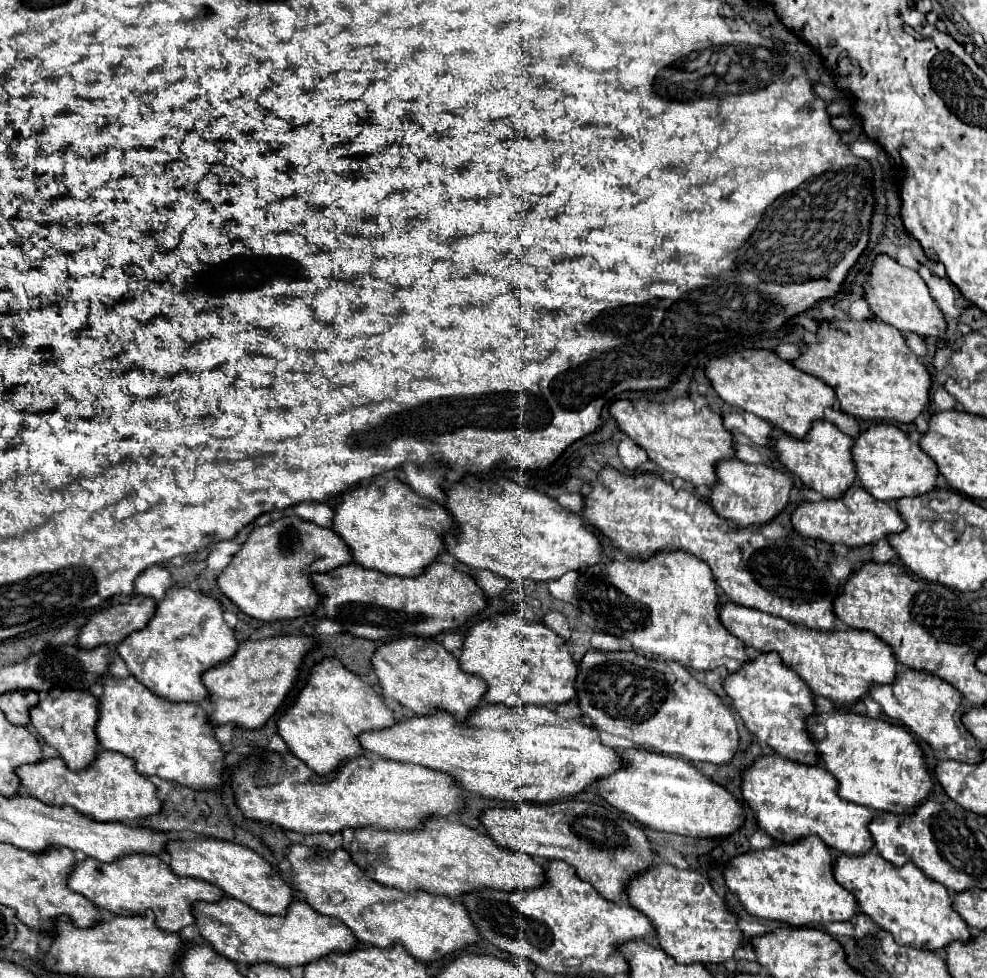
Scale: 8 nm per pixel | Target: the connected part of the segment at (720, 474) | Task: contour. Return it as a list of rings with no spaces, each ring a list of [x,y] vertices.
[[[738,459],[718,461],[716,477],[718,477],[718,481],[710,489],[708,503],[720,517],[732,519],[732,521],[740,523],[740,527],[762,525],[762,523],[768,523],[772,517],[776,517],[786,507],[790,489],[794,485],[794,479],[788,473],[776,471],[762,463],[758,463],[758,465],[742,463]]]

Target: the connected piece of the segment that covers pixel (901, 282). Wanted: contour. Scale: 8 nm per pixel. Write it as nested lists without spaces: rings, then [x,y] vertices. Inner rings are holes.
[[[884,253],[876,255],[876,259],[872,263],[872,269],[864,283],[864,299],[870,307],[870,311],[878,319],[896,327],[902,333],[912,331],[916,335],[944,337],[944,331],[946,331],[944,315],[938,309],[936,301],[930,297],[930,291],[928,291],[924,279],[914,269],[900,265],[898,261],[894,261],[892,257],[888,257]]]

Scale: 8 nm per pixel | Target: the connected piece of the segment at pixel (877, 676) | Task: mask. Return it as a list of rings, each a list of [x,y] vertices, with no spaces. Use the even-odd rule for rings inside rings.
[[[732,601],[720,603],[720,621],[744,645],[750,645],[756,651],[776,651],[784,665],[798,673],[814,695],[832,699],[838,705],[858,701],[868,693],[872,683],[892,683],[896,675],[896,659],[890,647],[870,631],[852,627],[840,631],[816,631],[758,609],[734,605]]]

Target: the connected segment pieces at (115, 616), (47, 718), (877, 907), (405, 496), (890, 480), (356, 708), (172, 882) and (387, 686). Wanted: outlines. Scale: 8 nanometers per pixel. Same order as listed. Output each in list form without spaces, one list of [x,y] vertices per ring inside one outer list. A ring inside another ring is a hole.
[[[134,595],[128,603],[94,613],[80,629],[76,645],[80,649],[94,649],[98,645],[118,645],[130,633],[146,627],[148,619],[154,613],[154,605],[154,599]]]
[[[52,689],[30,711],[30,723],[34,725],[38,735],[60,753],[60,757],[70,769],[76,771],[88,767],[96,759],[98,753],[98,739],[94,733],[96,721],[98,721],[98,701],[88,691]]]
[[[876,851],[864,855],[838,853],[832,869],[836,881],[854,893],[860,909],[874,923],[890,931],[898,945],[940,951],[952,941],[970,939],[966,921],[952,909],[948,889],[940,887],[940,883],[932,883],[932,879],[928,879],[918,867],[912,867],[912,863],[904,867],[892,867],[892,863],[888,863]]]
[[[382,475],[346,491],[332,517],[332,529],[348,545],[354,563],[398,577],[416,577],[426,565],[436,561],[444,549],[444,533],[452,525],[450,513],[440,503],[412,493],[400,479],[386,479]]]
[[[876,423],[860,431],[860,435],[854,437],[852,459],[862,487],[880,501],[916,497],[936,485],[936,463],[918,447],[918,443],[910,441],[908,435],[892,423]]]
[[[326,657],[326,659],[322,659],[320,663],[316,663],[310,669],[310,675],[308,675],[304,687],[296,695],[294,703],[278,717],[276,725],[278,725],[278,735],[286,741],[288,749],[298,759],[302,759],[312,771],[316,771],[320,775],[326,775],[332,769],[336,769],[344,759],[356,757],[356,755],[362,753],[362,747],[360,747],[360,743],[356,739],[362,731],[390,727],[390,725],[394,725],[394,715],[382,703],[382,695],[374,687],[370,687],[358,675],[354,675],[352,671],[348,671],[338,659]]]
[[[130,853],[122,855],[112,863],[100,863],[92,857],[76,863],[68,875],[68,887],[74,893],[84,895],[96,907],[106,909],[108,913],[130,911],[132,915],[144,915],[148,909],[156,917],[156,925],[164,931],[180,931],[186,925],[194,923],[190,907],[194,901],[218,901],[224,893],[206,881],[194,877],[178,877],[170,871],[168,861],[160,855]]]
[[[402,637],[380,645],[372,655],[372,667],[378,675],[382,695],[410,707],[416,715],[444,709],[462,721],[480,703],[486,691],[486,683],[478,675],[462,671],[458,659],[428,637]]]

